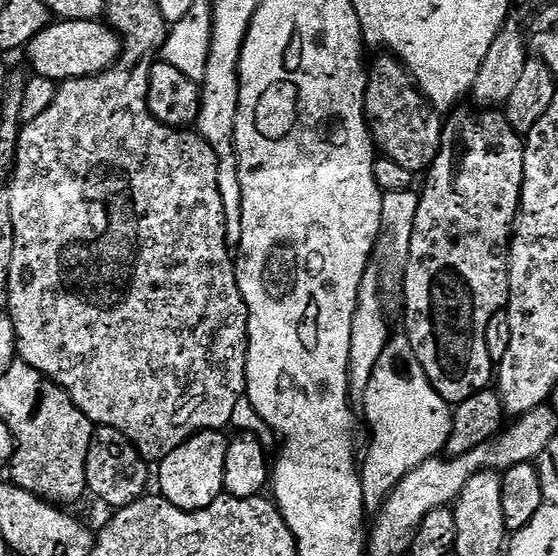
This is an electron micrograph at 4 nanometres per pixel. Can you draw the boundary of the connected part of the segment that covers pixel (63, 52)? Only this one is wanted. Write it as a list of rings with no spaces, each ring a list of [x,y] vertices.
[[[56,20],[32,38],[26,47],[26,53],[33,75],[59,84],[69,82],[72,78],[89,78],[103,70],[109,70],[120,59],[121,49],[119,34],[103,21]]]

